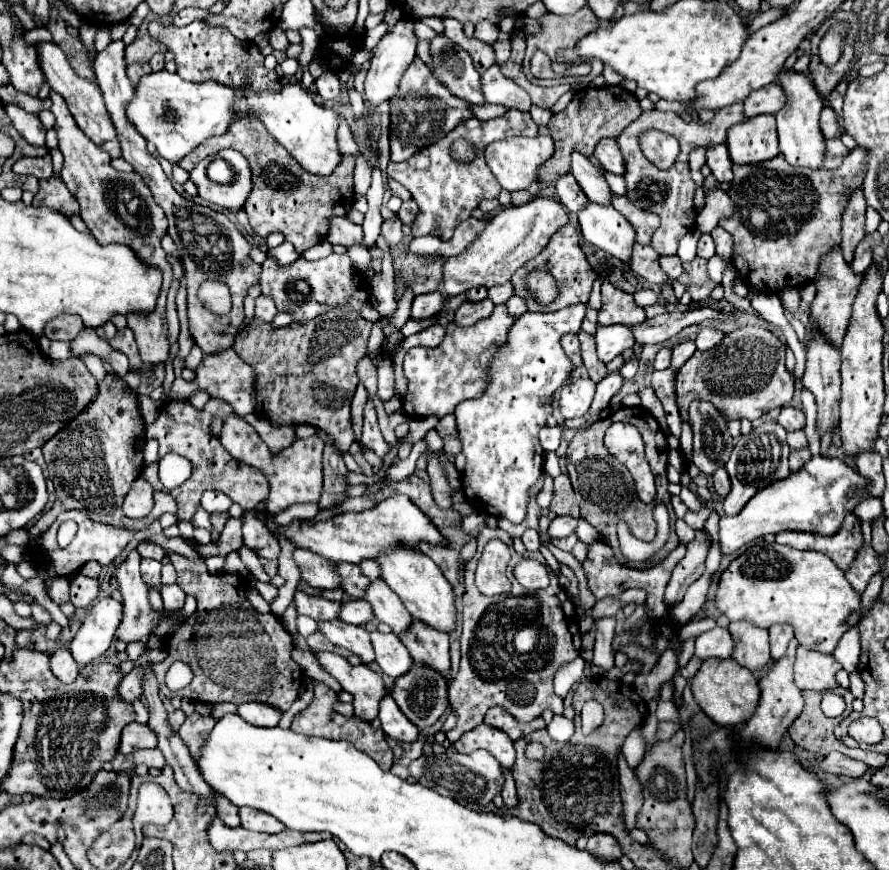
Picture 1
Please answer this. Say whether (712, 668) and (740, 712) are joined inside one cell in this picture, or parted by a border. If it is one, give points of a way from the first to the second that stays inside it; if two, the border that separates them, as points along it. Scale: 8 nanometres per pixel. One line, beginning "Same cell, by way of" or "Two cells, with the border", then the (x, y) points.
Same cell, by way of (708, 682), (736, 714)

